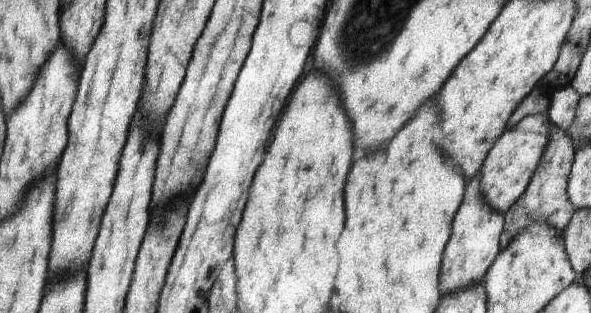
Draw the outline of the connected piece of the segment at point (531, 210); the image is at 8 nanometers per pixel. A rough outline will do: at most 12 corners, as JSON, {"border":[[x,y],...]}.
{"border":[[549,123],[523,194],[502,214],[503,250],[545,221],[561,234],[575,209],[566,193],[574,144]]}

